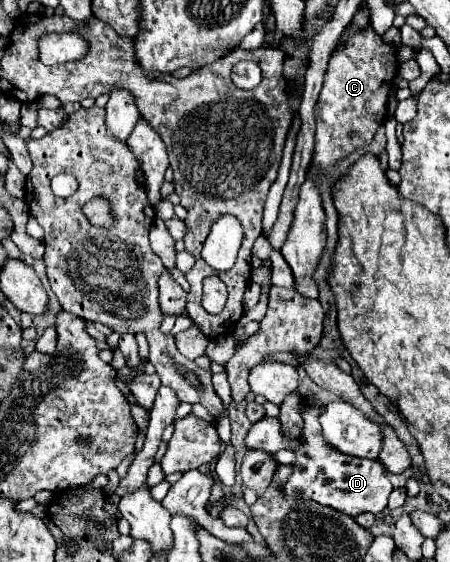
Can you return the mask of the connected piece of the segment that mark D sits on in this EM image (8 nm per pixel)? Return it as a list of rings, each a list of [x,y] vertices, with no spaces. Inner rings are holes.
[[[308,396],[308,408],[304,410],[304,430],[302,436],[306,438],[306,446],[296,450],[294,472],[284,484],[284,492],[288,498],[310,498],[320,504],[332,506],[348,516],[358,516],[362,512],[380,514],[388,506],[388,496],[392,492],[392,484],[386,478],[386,470],[380,460],[362,460],[354,456],[346,456],[330,446],[326,446],[322,438],[322,430],[318,424],[318,414],[322,412],[322,404],[318,404],[312,396]]]

